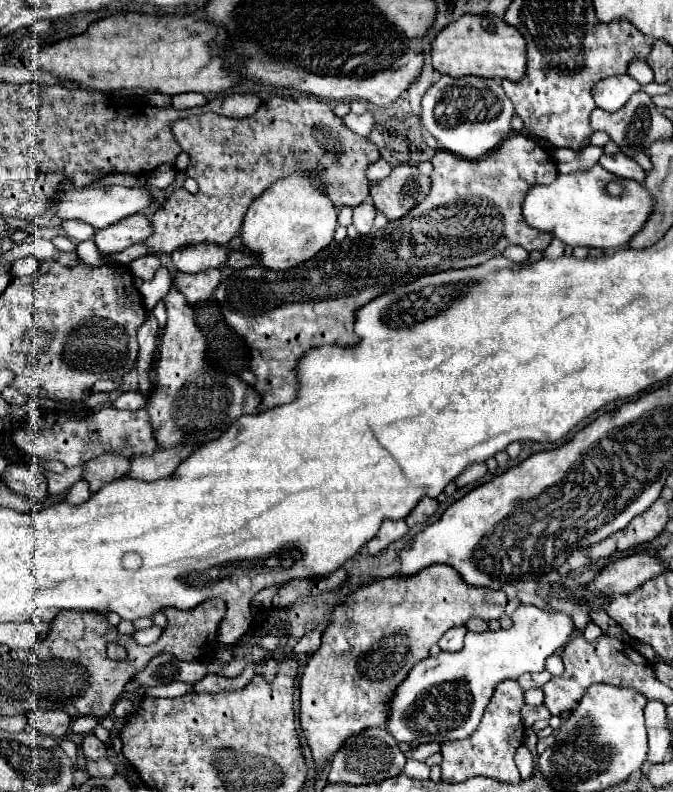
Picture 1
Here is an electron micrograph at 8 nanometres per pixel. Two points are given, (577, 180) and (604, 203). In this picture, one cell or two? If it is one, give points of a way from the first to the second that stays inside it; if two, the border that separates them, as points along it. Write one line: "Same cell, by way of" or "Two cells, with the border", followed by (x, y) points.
Same cell, by way of (590, 192)

